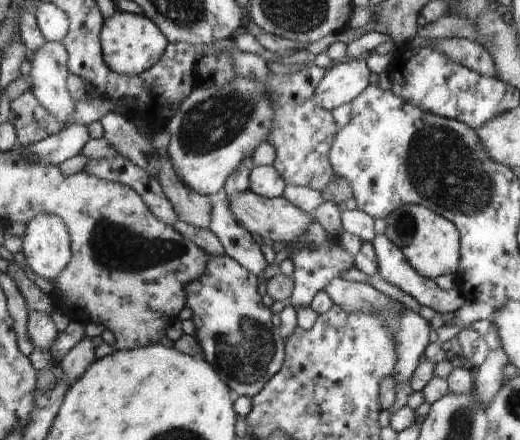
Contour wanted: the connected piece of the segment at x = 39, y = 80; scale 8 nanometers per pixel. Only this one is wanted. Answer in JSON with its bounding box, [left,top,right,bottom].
[25,41,75,124]

